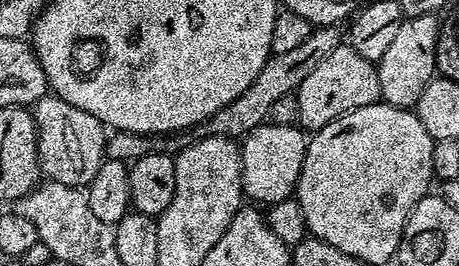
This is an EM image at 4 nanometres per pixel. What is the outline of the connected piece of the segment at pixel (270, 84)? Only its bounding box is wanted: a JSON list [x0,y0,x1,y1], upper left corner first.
[192,25,343,139]

